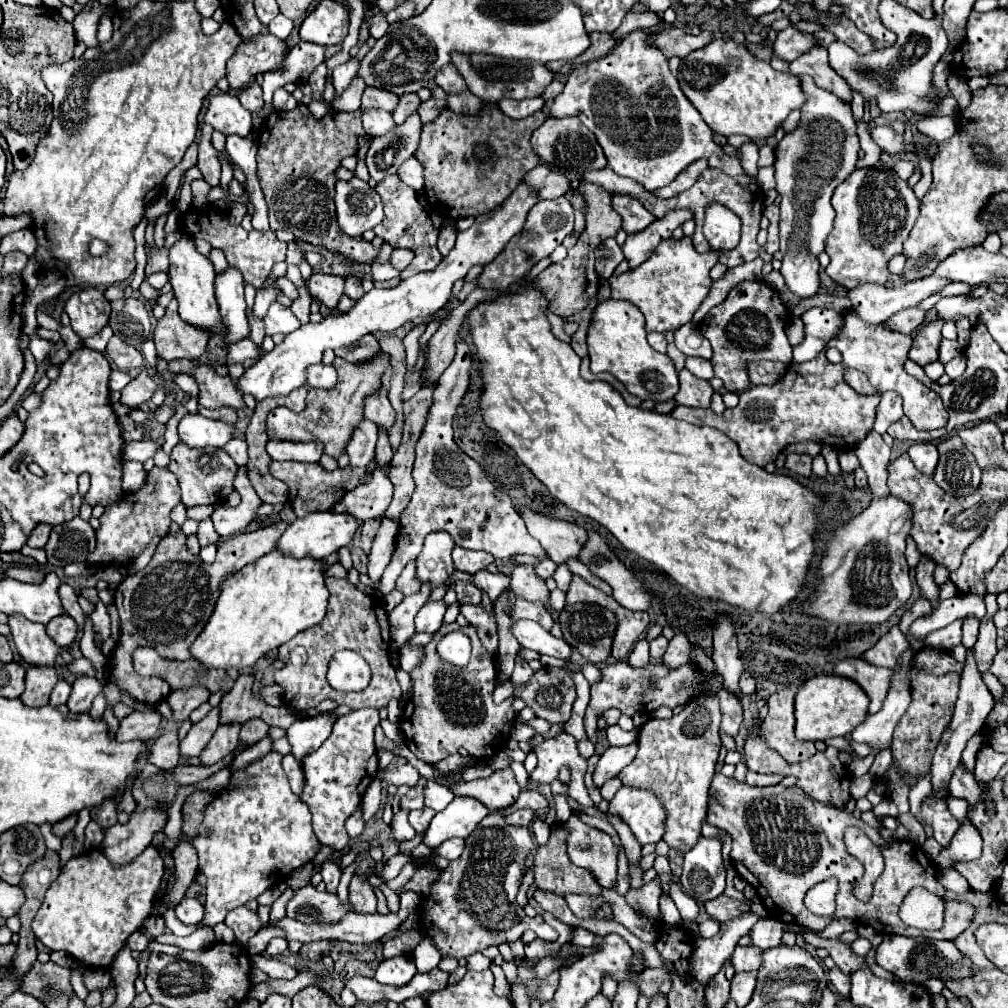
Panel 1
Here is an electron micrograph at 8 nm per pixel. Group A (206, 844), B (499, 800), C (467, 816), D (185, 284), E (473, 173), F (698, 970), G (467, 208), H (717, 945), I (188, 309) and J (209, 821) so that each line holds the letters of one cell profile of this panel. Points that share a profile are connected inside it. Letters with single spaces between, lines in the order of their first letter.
A J
B
C
D I
E G
F H

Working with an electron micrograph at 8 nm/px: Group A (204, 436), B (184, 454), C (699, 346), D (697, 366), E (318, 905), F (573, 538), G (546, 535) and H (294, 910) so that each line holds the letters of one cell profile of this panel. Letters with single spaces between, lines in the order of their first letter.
A
B
C
D
E H
F G

